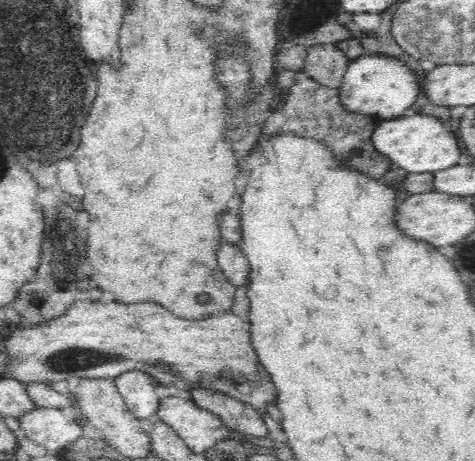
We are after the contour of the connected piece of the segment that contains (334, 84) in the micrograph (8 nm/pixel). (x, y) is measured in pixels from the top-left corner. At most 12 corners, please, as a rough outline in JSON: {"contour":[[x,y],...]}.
{"contour":[[338,44],[308,49],[301,71],[337,89],[351,59]]}

